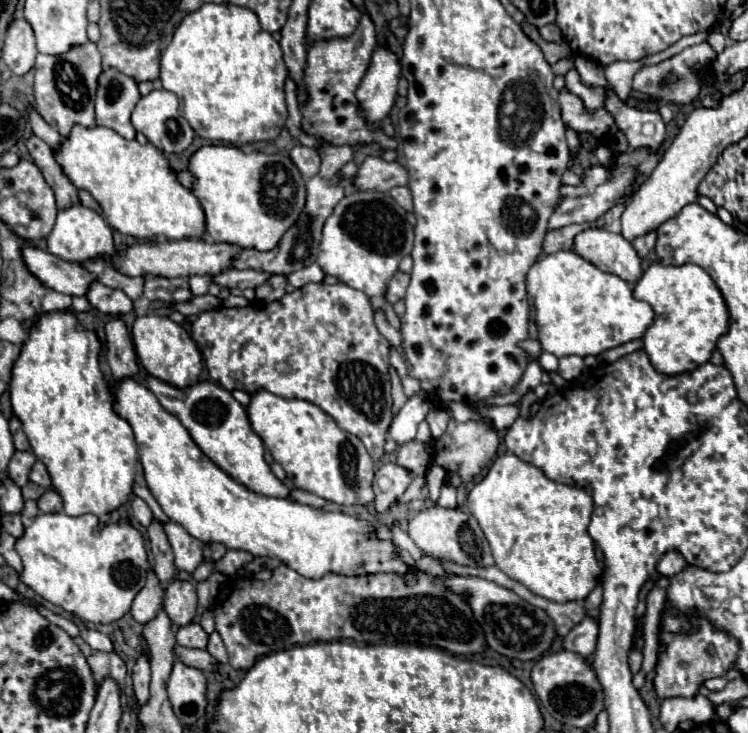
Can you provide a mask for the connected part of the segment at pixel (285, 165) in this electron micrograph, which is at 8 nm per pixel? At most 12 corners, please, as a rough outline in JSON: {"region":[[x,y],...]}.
{"region":[[202,147],[208,235],[274,249],[304,209],[288,155]]}

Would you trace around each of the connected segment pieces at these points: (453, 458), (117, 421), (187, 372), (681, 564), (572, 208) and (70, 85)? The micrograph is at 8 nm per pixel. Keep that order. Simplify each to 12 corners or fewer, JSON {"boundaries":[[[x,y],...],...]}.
{"boundaries":[[[450,421],[432,463],[470,481],[496,455],[496,429]],[[38,317],[9,383],[64,513],[126,503],[138,463],[102,345]],[[164,315],[132,325],[142,367],[176,387],[194,385],[202,355]],[[668,551],[656,565],[666,577],[680,573],[686,567],[678,551]],[[650,149],[590,167],[564,185],[548,231],[594,221],[630,191]],[[96,43],[38,55],[36,109],[68,137],[96,127]]]}

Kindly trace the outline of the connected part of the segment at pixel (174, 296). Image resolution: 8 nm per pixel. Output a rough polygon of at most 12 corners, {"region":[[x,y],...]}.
{"region":[[146,277],[144,295],[150,301],[192,299],[182,277]]}

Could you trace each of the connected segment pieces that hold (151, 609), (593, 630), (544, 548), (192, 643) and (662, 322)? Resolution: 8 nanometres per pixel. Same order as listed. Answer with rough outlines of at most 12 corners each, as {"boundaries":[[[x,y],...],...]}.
{"boundaries":[[[150,571],[132,603],[132,617],[146,625],[160,613],[164,593]],[[582,619],[566,637],[564,649],[590,657],[596,649],[598,621]],[[506,453],[468,493],[510,579],[584,601],[592,497]],[[196,623],[180,627],[176,641],[182,647],[206,649],[208,635]],[[654,263],[634,297],[654,323],[644,351],[664,375],[708,363],[728,331],[698,265]]]}

